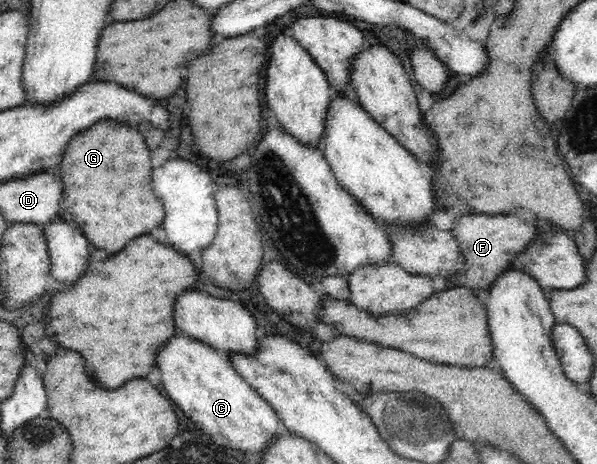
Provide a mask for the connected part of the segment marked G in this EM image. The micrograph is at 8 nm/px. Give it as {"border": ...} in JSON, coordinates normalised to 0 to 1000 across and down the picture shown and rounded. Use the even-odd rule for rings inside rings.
{"border":[[[176,256],[162,261],[147,280],[124,293],[107,328],[107,345],[101,353],[101,379],[107,392],[107,440],[114,461],[121,461],[124,478],[137,491],[141,509],[154,522],[161,537],[174,537],[181,552],[201,545],[228,509],[251,504],[261,487],[276,474],[276,450],[270,433],[255,418],[255,358],[251,358],[251,323],[245,315],[245,297],[231,284],[231,276],[201,272],[201,261]]]}

